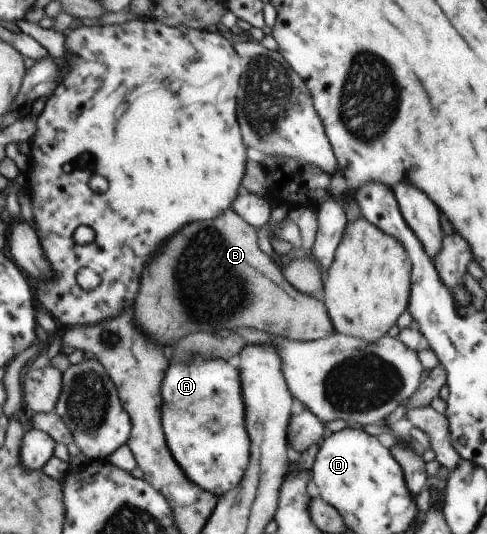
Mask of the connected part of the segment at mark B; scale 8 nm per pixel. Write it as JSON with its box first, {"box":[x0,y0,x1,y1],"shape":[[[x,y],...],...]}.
{"box":[135,208,334,344],"shape":[[[231,208],[207,222],[195,222],[183,228],[179,236],[167,242],[159,258],[143,272],[143,288],[135,301],[135,320],[139,328],[159,344],[173,344],[193,332],[219,332],[250,328],[275,338],[307,342],[325,338],[334,332],[326,306],[317,297],[299,292],[257,246],[256,229]]]}

